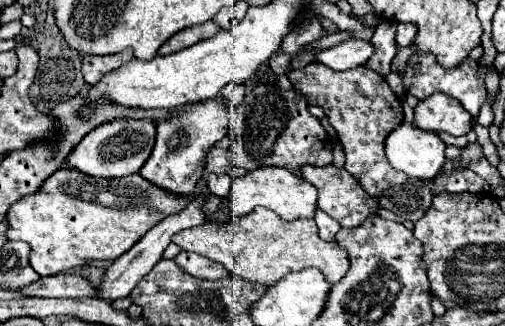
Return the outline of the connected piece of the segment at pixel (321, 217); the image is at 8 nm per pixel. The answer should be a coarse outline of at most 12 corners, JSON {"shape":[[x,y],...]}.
{"shape":[[316,210],[314,220],[320,238],[334,240],[340,224],[326,212]]}

